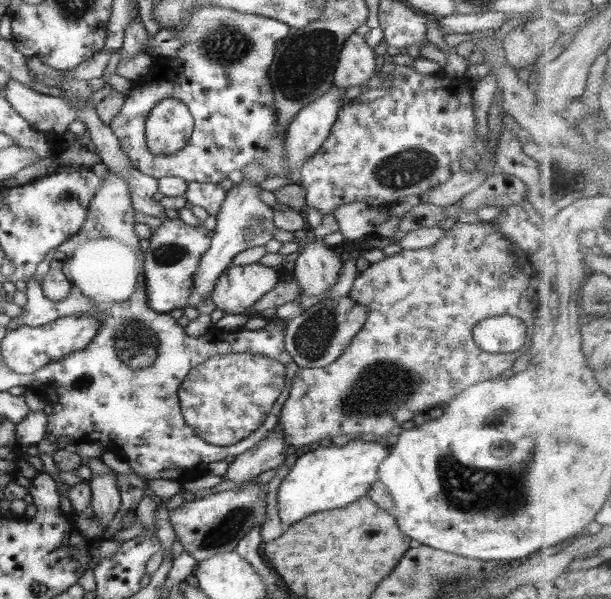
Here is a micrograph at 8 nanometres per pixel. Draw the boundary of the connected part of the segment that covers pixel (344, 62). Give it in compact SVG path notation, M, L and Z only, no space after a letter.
M354 32L348 36L340 50L338 63L333 72L335 87L347 89L364 87L374 77L376 57L374 49L366 43L364 36Z

